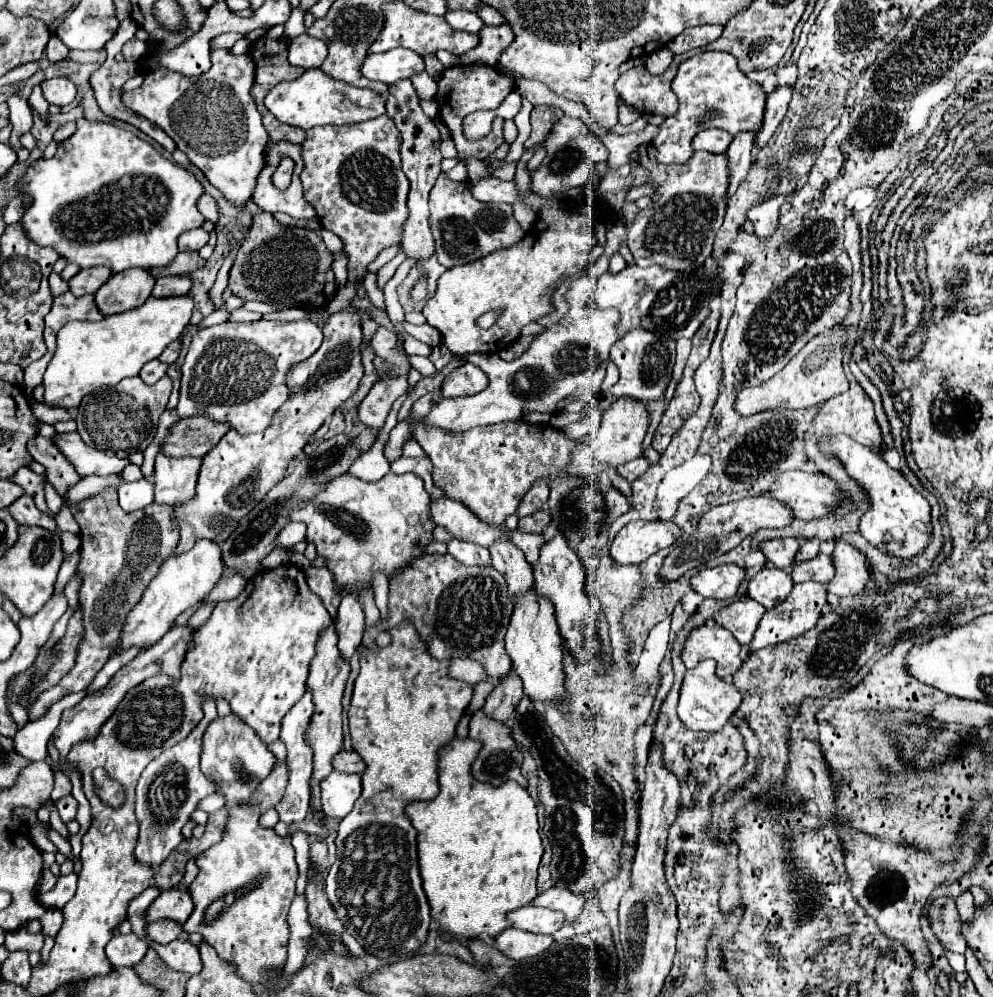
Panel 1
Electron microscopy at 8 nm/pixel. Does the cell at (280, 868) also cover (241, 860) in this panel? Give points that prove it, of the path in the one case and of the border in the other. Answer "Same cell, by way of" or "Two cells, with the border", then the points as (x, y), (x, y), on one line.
Same cell, by way of (261, 859)

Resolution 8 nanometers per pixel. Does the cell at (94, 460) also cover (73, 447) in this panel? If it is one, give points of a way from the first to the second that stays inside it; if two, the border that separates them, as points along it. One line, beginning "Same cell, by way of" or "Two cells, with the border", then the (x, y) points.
Same cell, by way of (84, 457)

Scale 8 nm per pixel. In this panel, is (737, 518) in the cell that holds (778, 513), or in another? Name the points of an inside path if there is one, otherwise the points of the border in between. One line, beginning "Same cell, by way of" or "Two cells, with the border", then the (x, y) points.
Same cell, by way of (757, 511)

